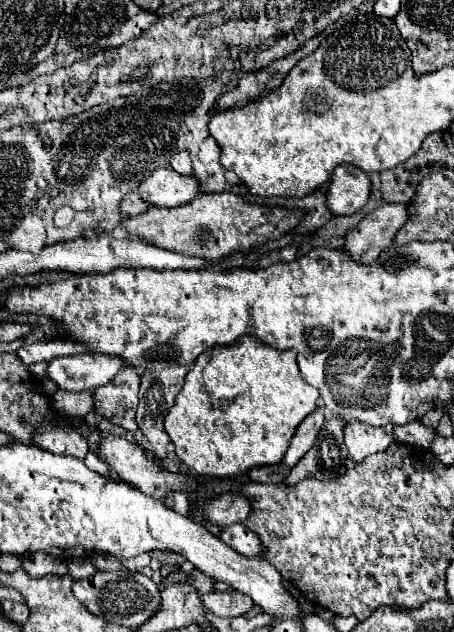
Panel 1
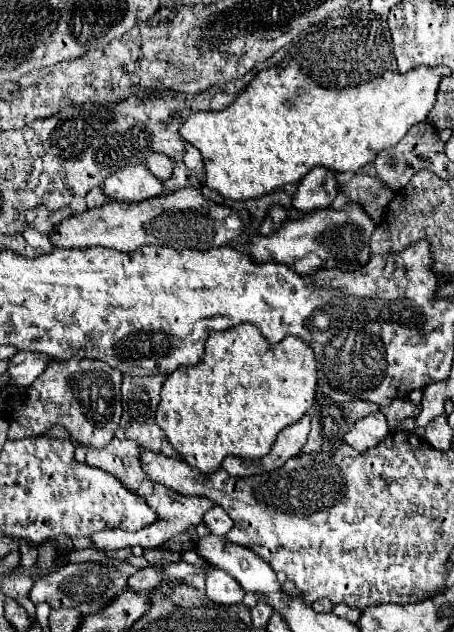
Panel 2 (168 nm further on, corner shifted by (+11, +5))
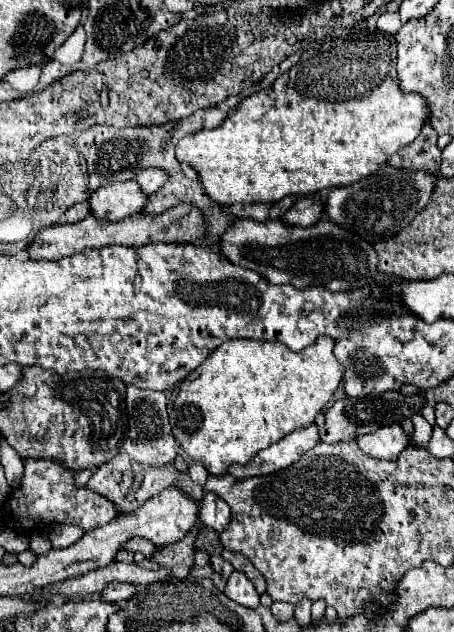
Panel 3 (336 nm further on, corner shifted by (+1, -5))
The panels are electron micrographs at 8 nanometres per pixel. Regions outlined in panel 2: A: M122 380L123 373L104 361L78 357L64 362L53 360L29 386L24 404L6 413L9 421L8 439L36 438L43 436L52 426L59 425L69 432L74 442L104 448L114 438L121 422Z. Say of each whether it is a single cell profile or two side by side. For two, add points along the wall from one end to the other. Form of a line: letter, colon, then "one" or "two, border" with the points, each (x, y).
A: one

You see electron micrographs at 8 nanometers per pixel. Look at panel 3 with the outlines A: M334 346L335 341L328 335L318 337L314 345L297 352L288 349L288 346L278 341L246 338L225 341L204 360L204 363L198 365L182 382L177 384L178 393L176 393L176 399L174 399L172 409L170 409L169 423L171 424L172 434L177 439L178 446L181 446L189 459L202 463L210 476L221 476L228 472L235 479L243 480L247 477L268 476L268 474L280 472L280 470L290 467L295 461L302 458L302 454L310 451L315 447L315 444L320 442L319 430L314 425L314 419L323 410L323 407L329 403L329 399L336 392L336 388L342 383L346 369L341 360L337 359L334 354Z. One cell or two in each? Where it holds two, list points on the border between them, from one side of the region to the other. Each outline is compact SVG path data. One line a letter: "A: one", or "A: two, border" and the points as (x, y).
A: two, border (313, 424), (289, 432), (276, 443), (260, 450), (246, 464), (233, 463), (227, 471)

